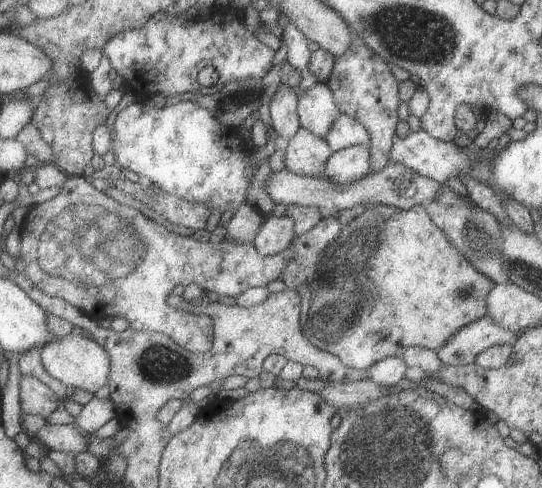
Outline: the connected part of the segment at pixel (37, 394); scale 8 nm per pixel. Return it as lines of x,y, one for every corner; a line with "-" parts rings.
23,377
22,402
25,414
35,414
49,417
53,411
59,409
59,399
57,391
53,387
49,387
47,383
43,383
37,377

